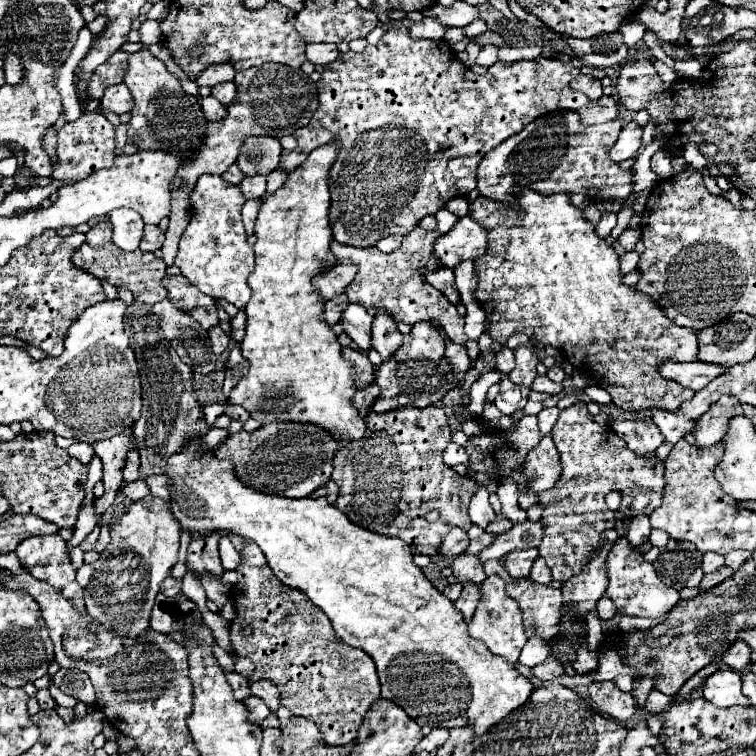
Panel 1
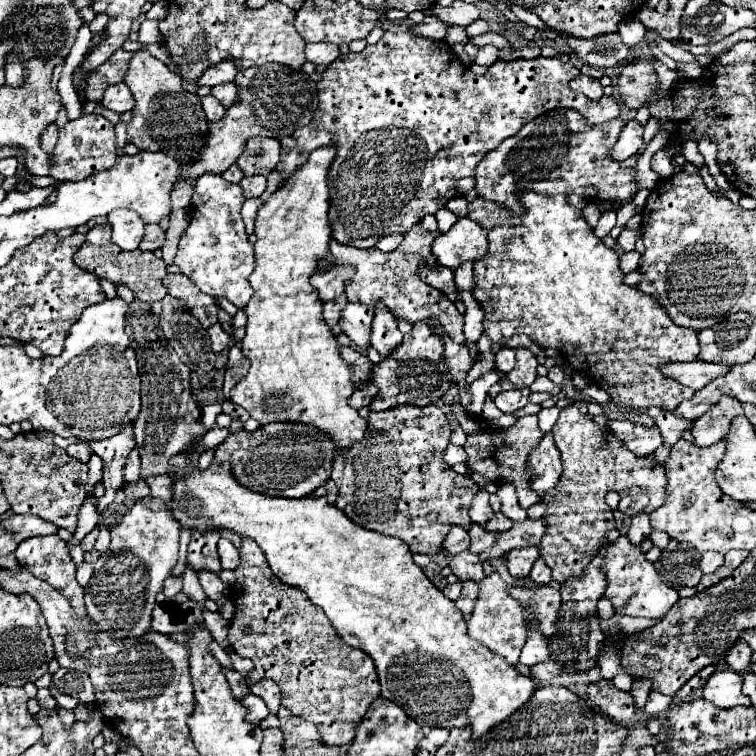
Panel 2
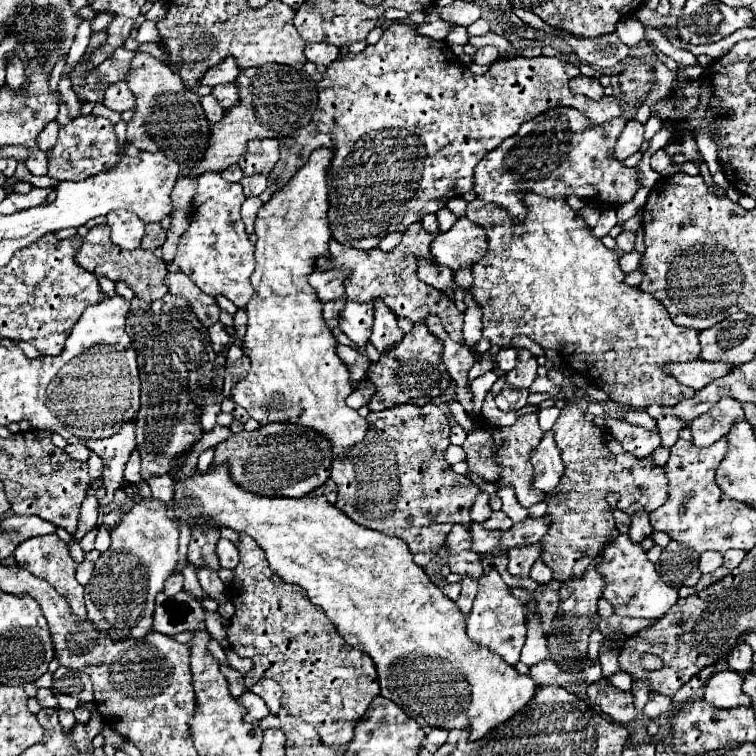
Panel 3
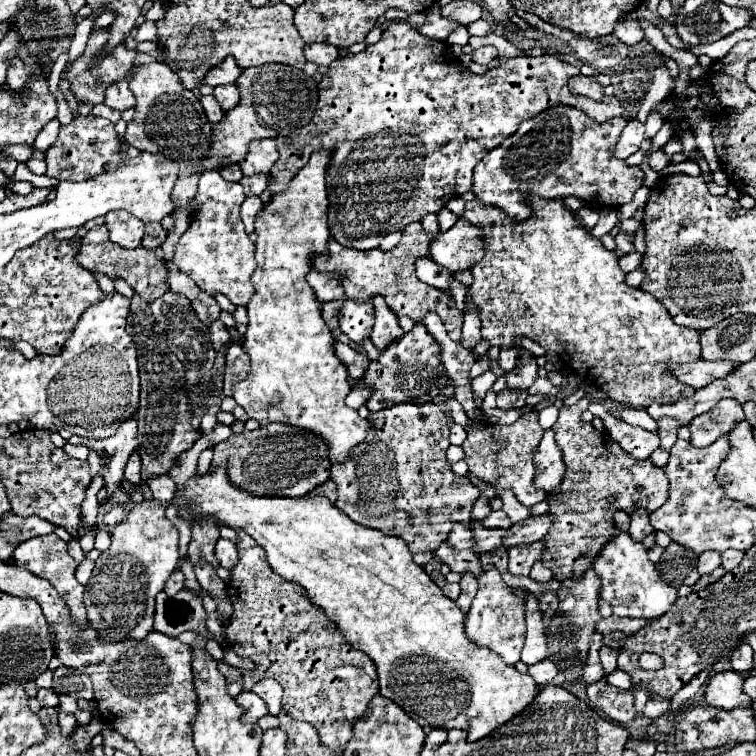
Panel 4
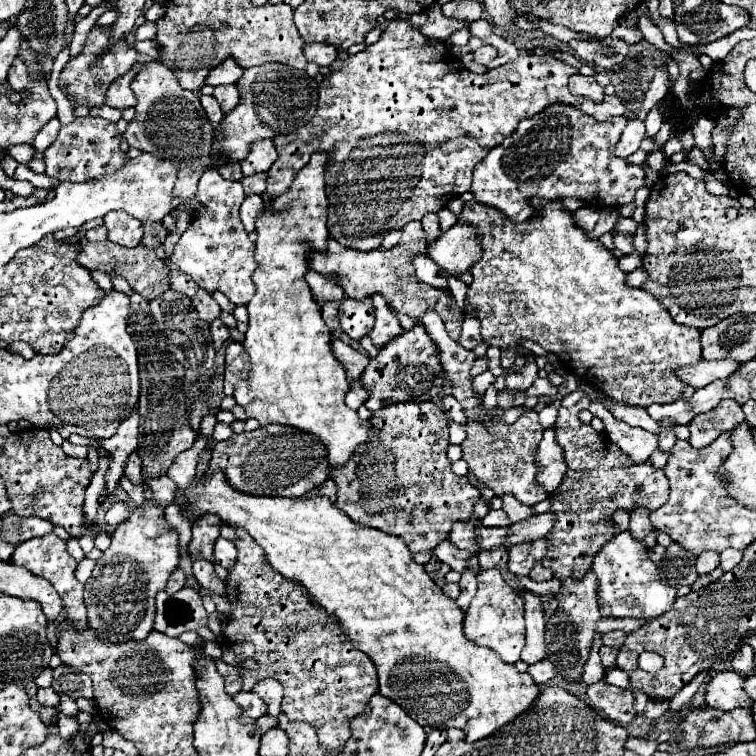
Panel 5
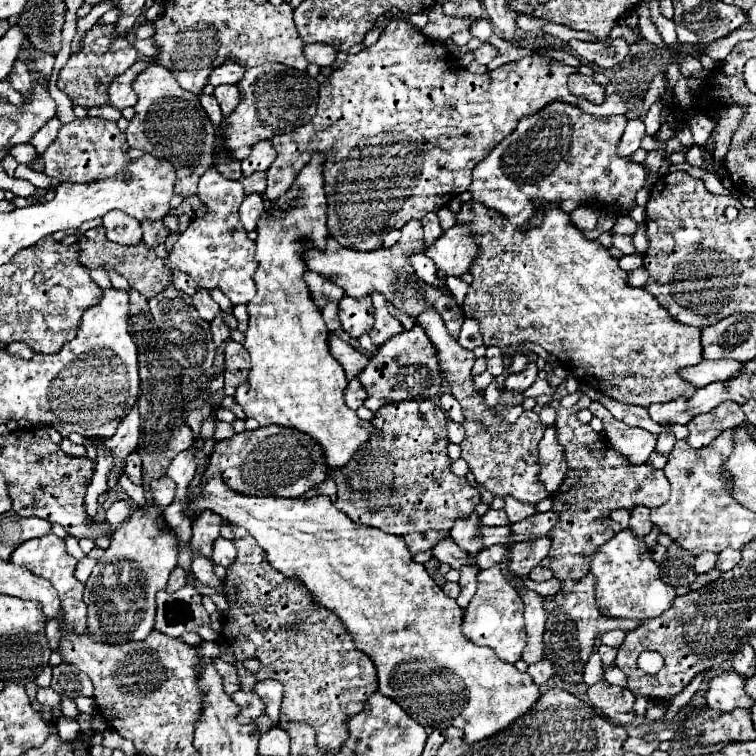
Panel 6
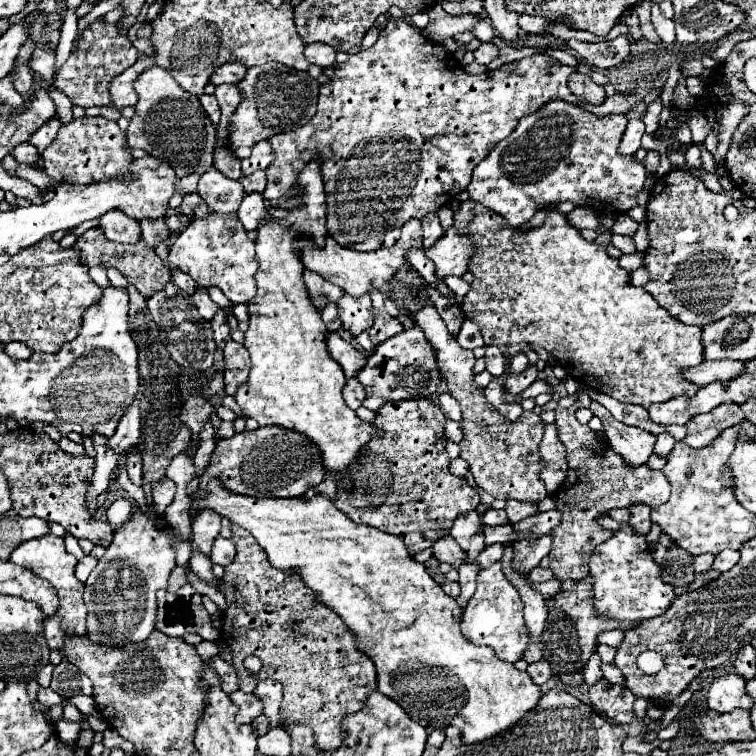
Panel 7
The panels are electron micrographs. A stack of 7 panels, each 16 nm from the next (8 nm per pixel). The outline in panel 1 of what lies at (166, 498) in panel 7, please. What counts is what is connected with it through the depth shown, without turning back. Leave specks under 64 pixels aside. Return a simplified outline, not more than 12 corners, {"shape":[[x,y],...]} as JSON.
{"shape":[[166,474],[146,478],[152,496],[170,502]]}

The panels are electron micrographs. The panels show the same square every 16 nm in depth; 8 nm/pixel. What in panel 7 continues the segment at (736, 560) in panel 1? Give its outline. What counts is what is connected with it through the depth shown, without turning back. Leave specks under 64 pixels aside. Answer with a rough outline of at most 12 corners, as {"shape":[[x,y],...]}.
{"shape":[[738,550],[716,554],[712,568],[722,574],[740,560]]}

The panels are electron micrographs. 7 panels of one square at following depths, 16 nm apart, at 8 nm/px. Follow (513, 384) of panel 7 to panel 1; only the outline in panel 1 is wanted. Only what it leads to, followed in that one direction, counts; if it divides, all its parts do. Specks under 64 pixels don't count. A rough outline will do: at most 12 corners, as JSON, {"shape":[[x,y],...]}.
{"shape":[[520,348],[520,364],[508,374],[510,382],[530,386],[536,378],[538,358]]}

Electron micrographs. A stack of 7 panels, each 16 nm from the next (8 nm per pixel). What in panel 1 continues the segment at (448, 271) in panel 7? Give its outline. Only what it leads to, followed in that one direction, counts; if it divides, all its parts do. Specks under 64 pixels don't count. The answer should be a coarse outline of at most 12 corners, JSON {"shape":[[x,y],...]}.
{"shape":[[460,218],[434,242],[446,268],[478,260],[486,252],[486,230]]}

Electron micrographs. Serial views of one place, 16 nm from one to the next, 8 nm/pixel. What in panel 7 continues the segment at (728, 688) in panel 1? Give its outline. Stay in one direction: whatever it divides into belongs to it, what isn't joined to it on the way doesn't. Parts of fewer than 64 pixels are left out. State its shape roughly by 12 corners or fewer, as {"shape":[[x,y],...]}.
{"shape":[[738,674],[714,678],[708,708],[720,714],[750,710],[746,680]]}

